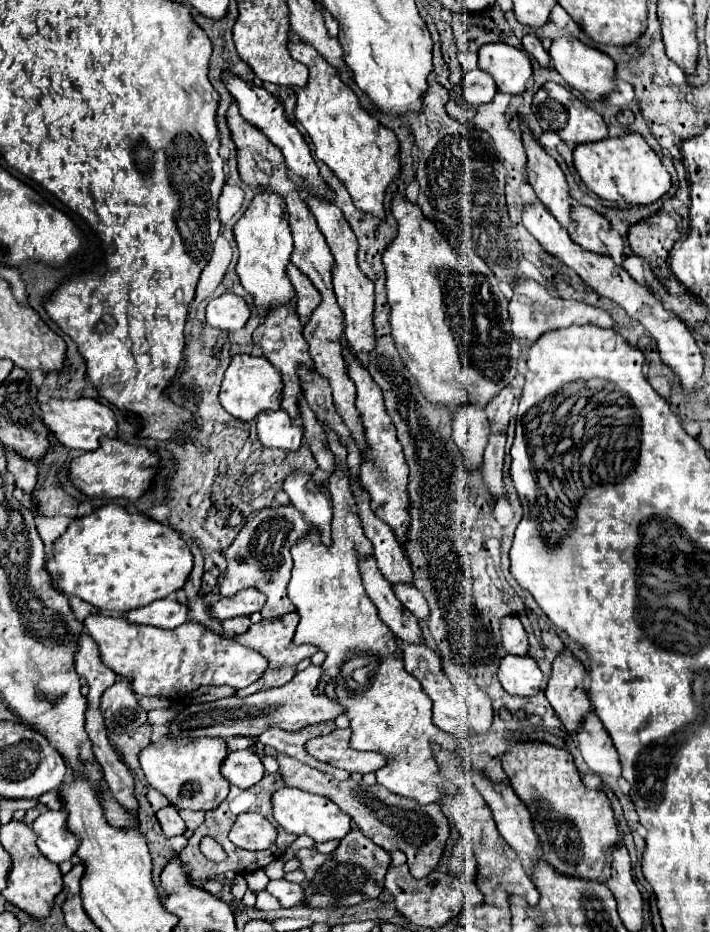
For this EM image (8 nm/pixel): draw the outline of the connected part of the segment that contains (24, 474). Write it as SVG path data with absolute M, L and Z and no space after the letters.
M6 450L8 454L8 472L14 476L14 482L18 488L24 490L24 496L30 500L28 510L32 514L40 514L40 506L34 500L34 488L36 488L36 466L30 460L24 460L12 450Z

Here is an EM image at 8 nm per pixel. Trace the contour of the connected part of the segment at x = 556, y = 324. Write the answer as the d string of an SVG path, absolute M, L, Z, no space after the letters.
M524 276L514 282L512 292L514 292L514 296L510 300L508 312L510 312L510 322L512 322L512 334L516 336L522 350L528 350L544 332L568 328L572 324L578 324L578 326L594 324L594 326L602 326L602 328L612 328L612 324L614 324L606 310L596 308L596 306L588 306L584 302L576 302L576 300L556 298L548 292L548 288L544 288L536 280L530 280Z

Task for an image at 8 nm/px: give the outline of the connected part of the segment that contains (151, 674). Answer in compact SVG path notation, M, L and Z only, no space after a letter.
M90 614L84 620L84 628L98 644L102 662L116 672L116 676L128 678L138 696L182 700L188 692L204 684L232 686L240 690L256 682L268 666L258 652L252 652L230 638L222 638L196 622L184 622L174 630L162 630L130 624L122 616L112 618L104 614Z

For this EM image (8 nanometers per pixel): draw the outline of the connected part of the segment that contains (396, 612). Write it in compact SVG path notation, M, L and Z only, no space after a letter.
M360 554L358 556L358 568L362 574L362 582L366 588L368 598L374 602L374 606L378 608L378 618L402 640L408 642L424 642L420 636L420 626L416 616L412 616L412 612L408 612L408 608L404 608L394 592L390 582L380 574L376 560L368 554Z

